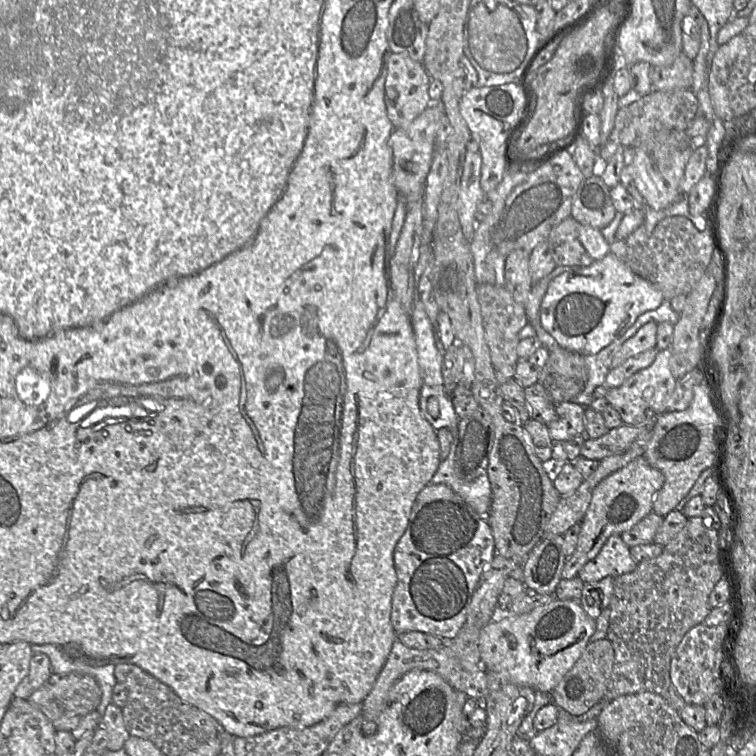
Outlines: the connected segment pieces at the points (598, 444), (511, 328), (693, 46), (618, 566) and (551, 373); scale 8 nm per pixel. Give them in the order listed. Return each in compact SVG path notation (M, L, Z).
M622 424L614 429L610 429L607 434L600 438L586 438L581 448L581 456L600 462L606 457L622 454L630 448L630 446L639 436L647 433L648 431L651 431L652 436L652 426L631 426Z
M477 283L476 290L485 339L494 368L500 368L504 365L515 366L519 360L517 355L517 345L520 342L519 332L529 323L524 306L518 304L505 287Z
M690 4L681 24L682 53L692 61L698 54L702 36L709 38L707 21L696 6Z
M612 535L603 545L597 556L587 562L578 572L578 577L585 583L596 582L606 576L613 578L630 573L638 562L630 554L630 547L620 535Z
M571 351L550 353L540 369L538 382L546 389L554 403L571 401L580 394L587 382L585 357Z

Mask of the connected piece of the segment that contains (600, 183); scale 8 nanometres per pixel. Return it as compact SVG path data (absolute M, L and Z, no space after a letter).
M600 176L585 178L574 195L571 217L579 224L602 229L609 225L616 215L610 197L610 188Z

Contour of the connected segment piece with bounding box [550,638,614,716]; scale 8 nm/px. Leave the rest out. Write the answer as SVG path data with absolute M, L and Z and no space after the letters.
M607 638L589 642L573 667L550 692L552 703L574 716L586 713L603 699L613 665L614 650Z

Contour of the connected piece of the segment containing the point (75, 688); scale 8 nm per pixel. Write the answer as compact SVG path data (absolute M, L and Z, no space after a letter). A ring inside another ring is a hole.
M52 674L49 680L27 699L29 704L40 710L56 731L71 732L89 713L95 711L101 701L101 689L95 679L83 674Z

